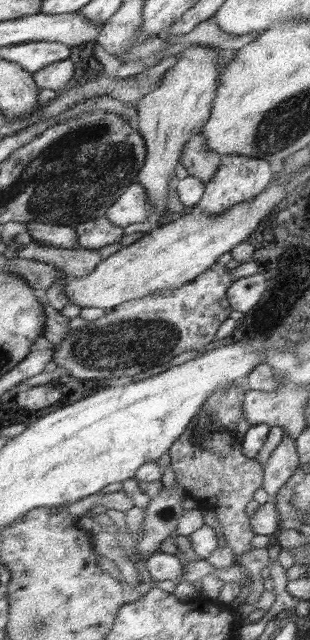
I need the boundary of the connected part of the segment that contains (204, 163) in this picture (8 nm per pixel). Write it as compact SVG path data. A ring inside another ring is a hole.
M201 132L188 141L188 145L183 149L183 155L181 164L188 170L188 174L201 179L205 184L217 174L221 165L219 154L206 150L206 140L201 136Z

